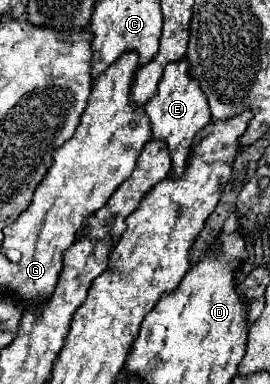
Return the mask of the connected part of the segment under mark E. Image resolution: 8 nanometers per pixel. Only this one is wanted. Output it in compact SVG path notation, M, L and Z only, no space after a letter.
M183 58L179 62L171 62L167 64L165 72L163 72L163 80L159 82L159 90L157 94L147 100L145 104L145 112L151 118L151 128L153 128L153 138L167 142L169 152L171 152L171 160L173 160L173 170L171 176L181 176L191 152L191 142L195 138L195 134L209 124L211 120L211 112L209 112L209 104L205 94L201 92L197 80L191 74L189 68L189 60Z

